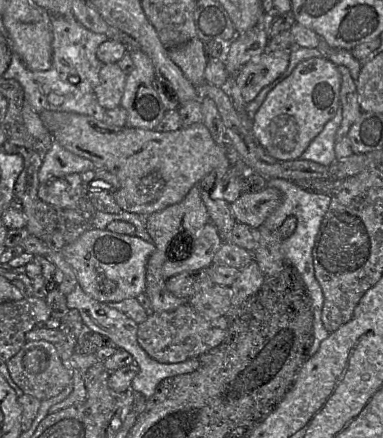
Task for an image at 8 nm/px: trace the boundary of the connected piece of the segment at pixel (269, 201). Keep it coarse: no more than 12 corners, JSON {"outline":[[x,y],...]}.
{"outline":[[268,186],[231,204],[236,222],[258,229],[280,203]]}

